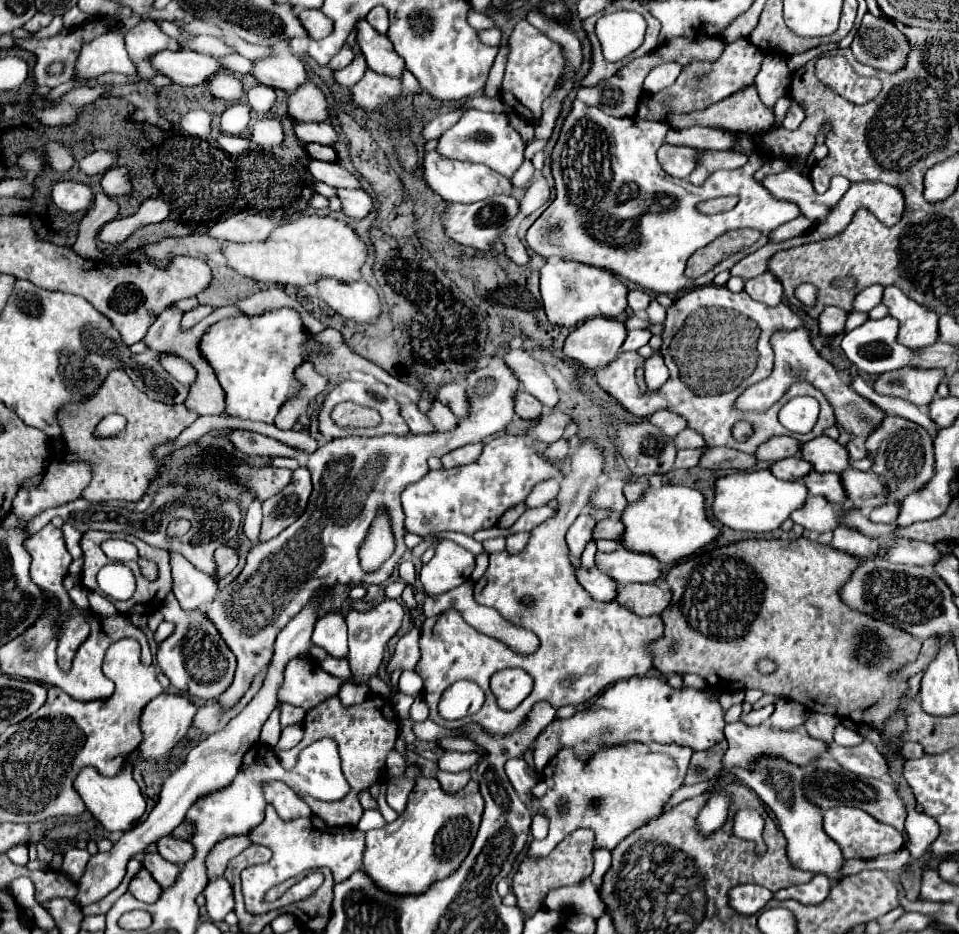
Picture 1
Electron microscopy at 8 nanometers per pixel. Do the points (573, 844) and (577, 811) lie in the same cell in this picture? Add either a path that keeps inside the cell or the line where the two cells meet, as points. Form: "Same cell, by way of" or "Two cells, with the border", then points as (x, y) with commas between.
Two cells, with the border (525, 854), (527, 857), (547, 857), (558, 846), (558, 843), (561, 843), (576, 829), (594, 830), (595, 841), (593, 851)

